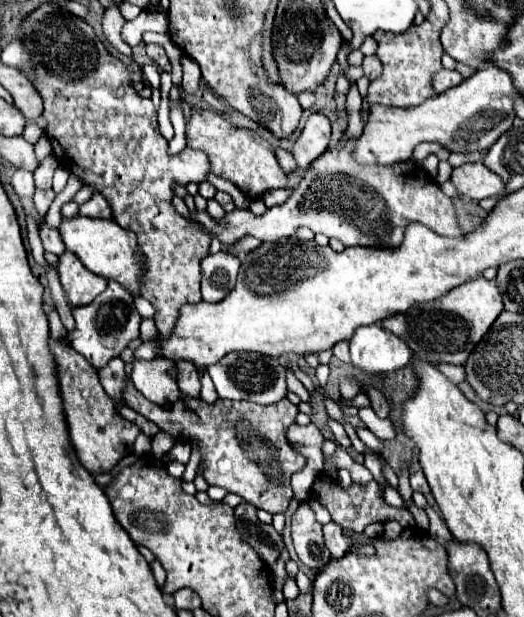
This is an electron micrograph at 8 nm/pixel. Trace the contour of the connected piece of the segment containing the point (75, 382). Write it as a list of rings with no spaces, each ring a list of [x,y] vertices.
[[[50,339],[48,347],[54,355],[64,417],[76,457],[82,463],[82,467],[86,467],[90,473],[110,471],[122,457],[126,457],[132,451],[132,443],[140,431],[136,425],[132,425],[116,413],[112,399],[106,395],[98,381],[96,369],[92,369],[92,365],[80,353],[76,353],[68,341]]]

